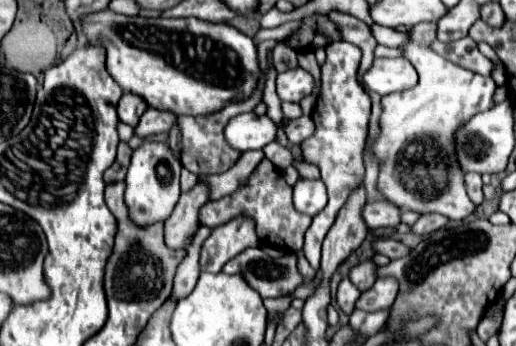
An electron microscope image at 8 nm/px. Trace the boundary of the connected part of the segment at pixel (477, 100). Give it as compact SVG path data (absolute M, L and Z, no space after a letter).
M423 22L408 29L408 41L400 47L404 57L416 67L420 81L416 87L392 93L382 97L380 101L380 119L378 119L378 135L366 143L366 151L372 153L378 159L380 165L380 175L376 189L380 195L394 203L400 209L410 209L420 215L424 213L440 213L452 221L462 221L474 211L474 203L470 201L466 193L466 183L464 183L464 173L456 155L456 133L468 123L474 115L484 113L492 109L494 103L494 93L496 93L496 83L492 77L482 77L476 75L468 69L462 69L458 65L452 65L448 59L438 55L430 44L436 40L437 22Z

